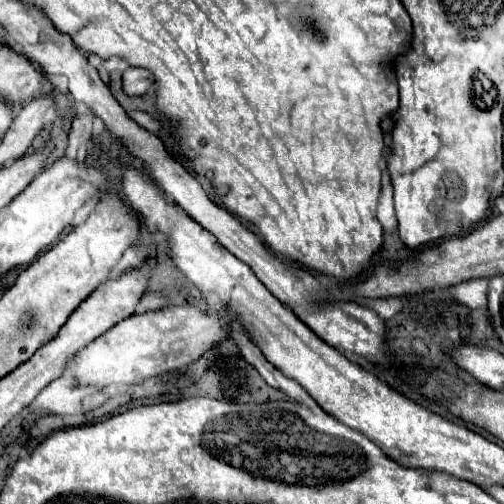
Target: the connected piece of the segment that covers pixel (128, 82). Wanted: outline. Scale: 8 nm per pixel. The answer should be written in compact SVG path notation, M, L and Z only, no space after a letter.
M129 67L129 69L123 73L123 91L125 91L129 97L141 97L141 95L145 95L151 87L153 87L153 79L151 79L151 73L149 73L149 71Z

